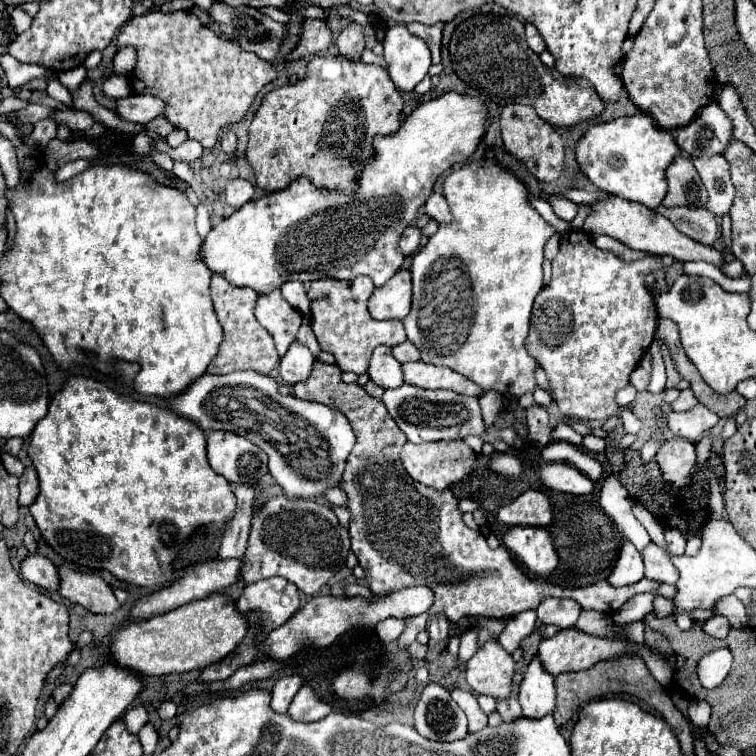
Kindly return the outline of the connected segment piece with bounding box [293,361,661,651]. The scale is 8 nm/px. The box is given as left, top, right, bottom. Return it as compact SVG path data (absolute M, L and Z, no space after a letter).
M321 361L313 363L311 379L293 385L293 395L341 411L351 421L357 435L355 449L347 459L341 479L341 489L349 497L351 551L365 571L365 579L373 593L371 597L377 599L415 585L429 585L435 593L435 603L427 613L403 619L405 629L397 637L399 651L405 651L417 633L427 627L427 619L437 613L443 613L451 623L465 617L511 619L521 611L537 609L545 597L569 597L583 609L611 615L629 597L651 593L661 587L659 581L643 577L635 585L625 587L597 581L587 587L561 589L545 579L527 577L505 547L489 549L479 531L465 527L457 509L457 497L449 489L437 491L407 475L399 461L399 447L405 445L405 435L389 417L381 399L371 397L359 383L343 383L341 369Z

